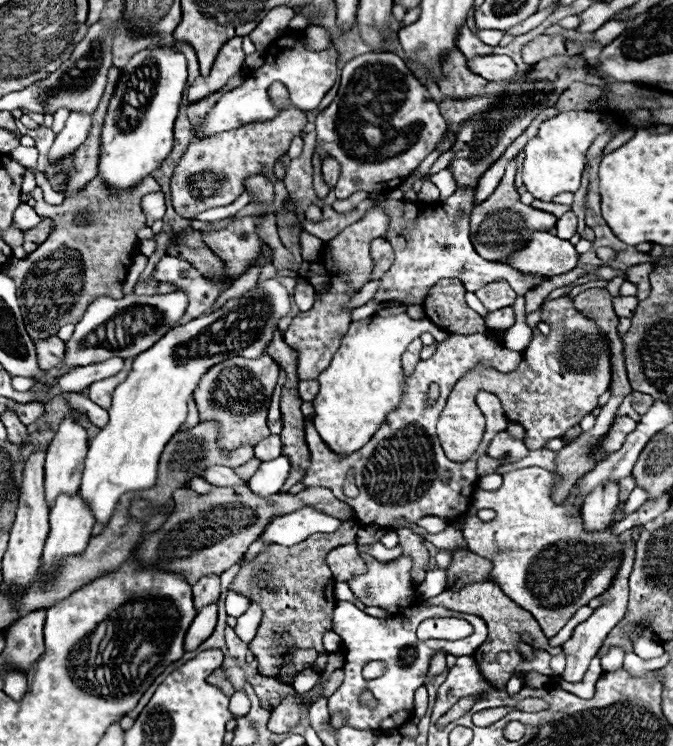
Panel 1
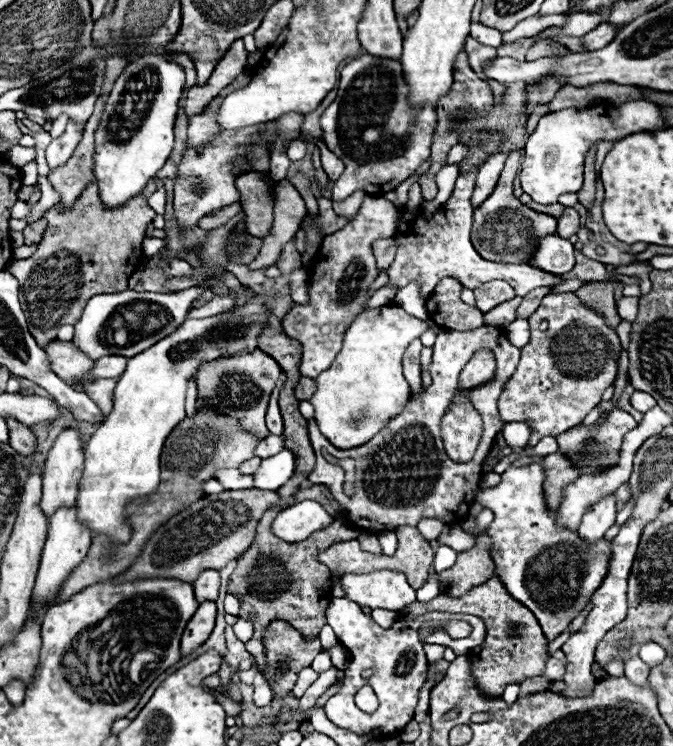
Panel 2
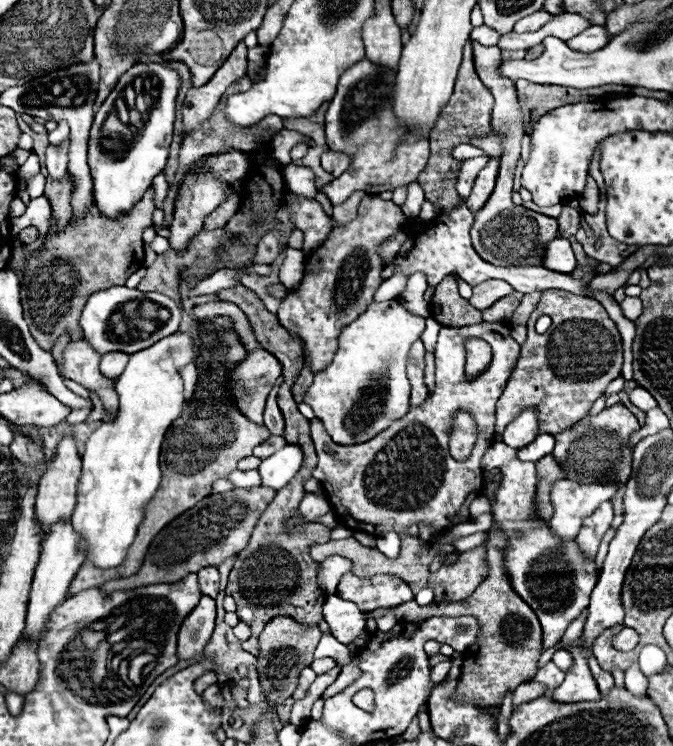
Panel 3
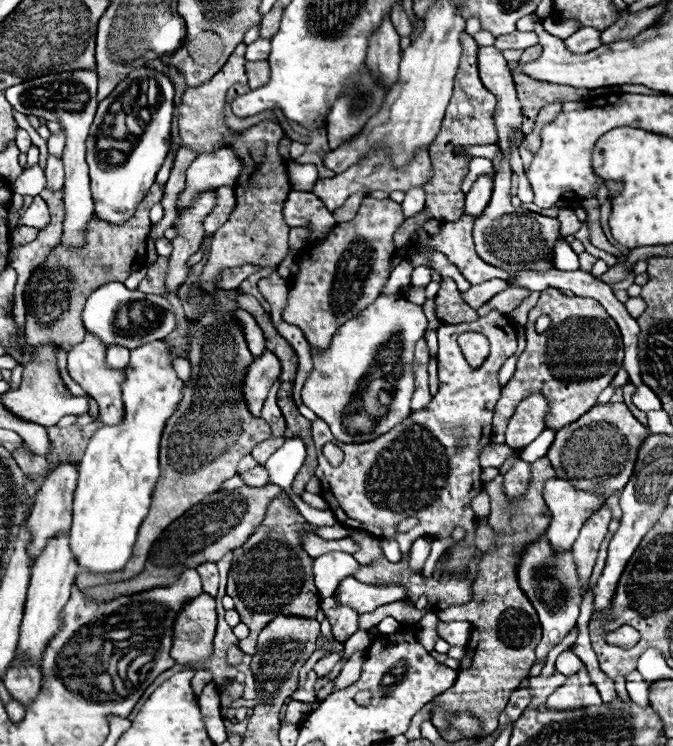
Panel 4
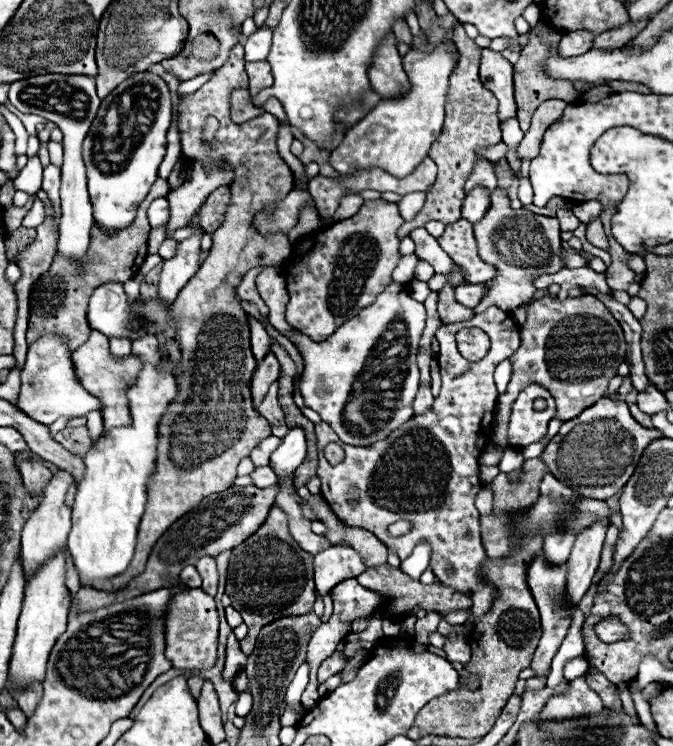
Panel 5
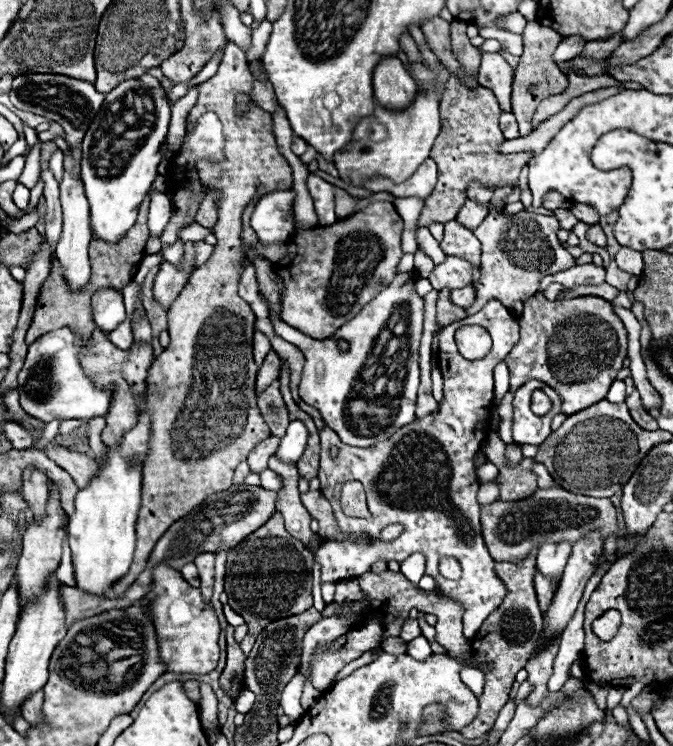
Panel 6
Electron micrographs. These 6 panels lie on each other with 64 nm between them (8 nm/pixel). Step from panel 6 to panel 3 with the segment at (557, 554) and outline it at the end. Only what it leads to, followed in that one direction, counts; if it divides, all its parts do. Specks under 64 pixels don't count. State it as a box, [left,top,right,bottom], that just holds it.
[550,480,618,538]

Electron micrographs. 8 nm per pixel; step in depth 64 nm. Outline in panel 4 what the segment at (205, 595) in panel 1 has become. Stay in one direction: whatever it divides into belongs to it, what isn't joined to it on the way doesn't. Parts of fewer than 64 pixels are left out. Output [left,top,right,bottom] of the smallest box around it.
[196,562,218,596]

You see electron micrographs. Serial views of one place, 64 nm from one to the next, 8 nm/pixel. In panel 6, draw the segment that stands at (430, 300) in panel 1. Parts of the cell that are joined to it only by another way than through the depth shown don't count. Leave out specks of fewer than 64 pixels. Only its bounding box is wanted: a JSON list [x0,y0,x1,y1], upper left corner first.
[436,288,468,328]

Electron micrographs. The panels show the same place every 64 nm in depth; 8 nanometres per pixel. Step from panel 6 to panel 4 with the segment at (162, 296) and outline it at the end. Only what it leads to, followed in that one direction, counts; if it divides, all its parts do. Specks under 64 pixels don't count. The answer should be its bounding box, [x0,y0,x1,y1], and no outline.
[166,188,216,292]

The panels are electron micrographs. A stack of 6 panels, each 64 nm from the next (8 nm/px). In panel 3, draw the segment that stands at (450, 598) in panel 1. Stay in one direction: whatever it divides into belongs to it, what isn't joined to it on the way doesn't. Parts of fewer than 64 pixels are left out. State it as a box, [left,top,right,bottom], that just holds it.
[368,530,542,706]

